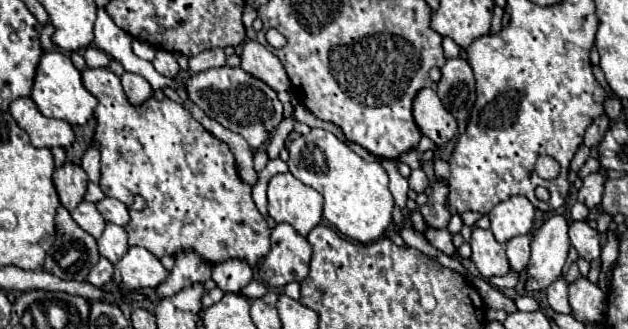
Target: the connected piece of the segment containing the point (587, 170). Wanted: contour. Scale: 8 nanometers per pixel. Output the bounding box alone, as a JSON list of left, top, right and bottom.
[578,146,600,178]

